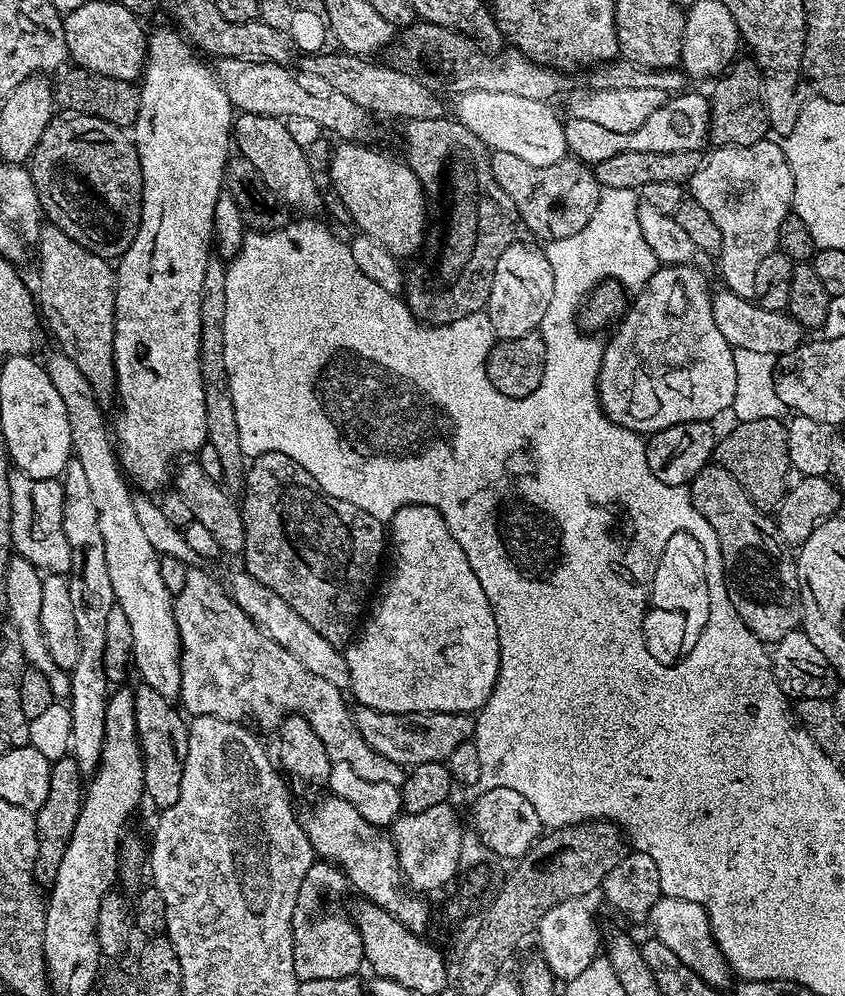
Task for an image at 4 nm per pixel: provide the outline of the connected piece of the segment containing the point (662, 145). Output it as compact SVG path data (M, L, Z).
M685 90L673 95L660 109L655 110L638 130L633 133L618 134L605 127L598 126L597 123L590 122L589 119L568 118L563 121L564 133L566 134L566 146L569 153L583 164L595 166L598 162L606 162L606 158L614 158L614 154L626 154L626 150L651 150L653 154L678 154L680 150L694 150L700 152L703 144L709 143L708 134L708 113L710 111L710 100L707 95L699 96L696 92Z

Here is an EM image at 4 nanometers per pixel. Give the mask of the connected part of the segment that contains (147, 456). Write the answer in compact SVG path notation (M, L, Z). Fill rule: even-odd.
M169 26L156 28L153 32L151 29L147 37L148 59L138 84L140 105L134 125L134 143L142 170L142 214L134 242L130 242L114 268L115 399L118 404L120 400L116 428L114 424L114 449L124 476L137 489L156 494L165 487L163 484L167 480L169 483L172 460L179 461L184 458L179 456L187 452L199 453L208 439L204 379L200 369L202 282L206 282L206 266L210 259L208 251L214 248L214 210L226 184L224 170L230 159L234 109L213 69L199 60L201 57L197 49L183 32Z

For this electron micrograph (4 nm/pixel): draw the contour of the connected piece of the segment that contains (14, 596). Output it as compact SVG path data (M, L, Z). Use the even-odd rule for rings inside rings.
M13 555L8 563L3 565L4 600L8 603L8 616L12 619L14 638L20 644L27 667L37 668L50 682L50 690L57 701L64 702L70 696L72 677L69 669L58 666L50 654L50 646L46 646L46 634L42 634L40 614L42 612L42 573L29 560Z

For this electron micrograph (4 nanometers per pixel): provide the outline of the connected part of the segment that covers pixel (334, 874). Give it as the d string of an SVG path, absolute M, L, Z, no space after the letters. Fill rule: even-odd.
M313 862L298 886L298 902L294 902L292 919L292 949L294 950L294 974L299 980L325 980L356 976L359 968L365 967L364 947L360 932L352 920L349 909L344 909L344 899L350 893L350 885L344 871L331 862Z

